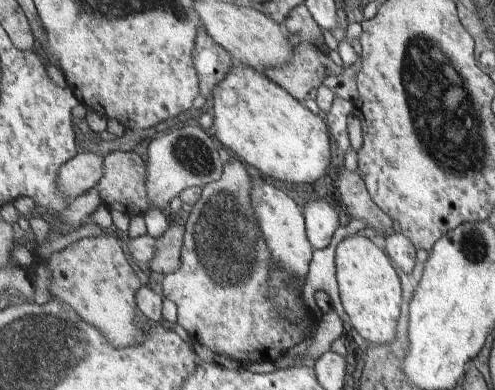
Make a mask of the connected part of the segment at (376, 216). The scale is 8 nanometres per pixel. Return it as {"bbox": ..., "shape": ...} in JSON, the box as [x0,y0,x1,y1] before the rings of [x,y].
{"bbox":[339,164,393,252],"shape":[[[343,164],[339,167],[339,190],[344,208],[352,218],[361,220],[364,226],[381,233],[381,235],[376,235],[375,240],[385,252],[383,242],[393,233],[391,218],[382,212],[371,197],[367,184],[359,175],[358,169],[355,172],[349,172],[344,169]]]}

